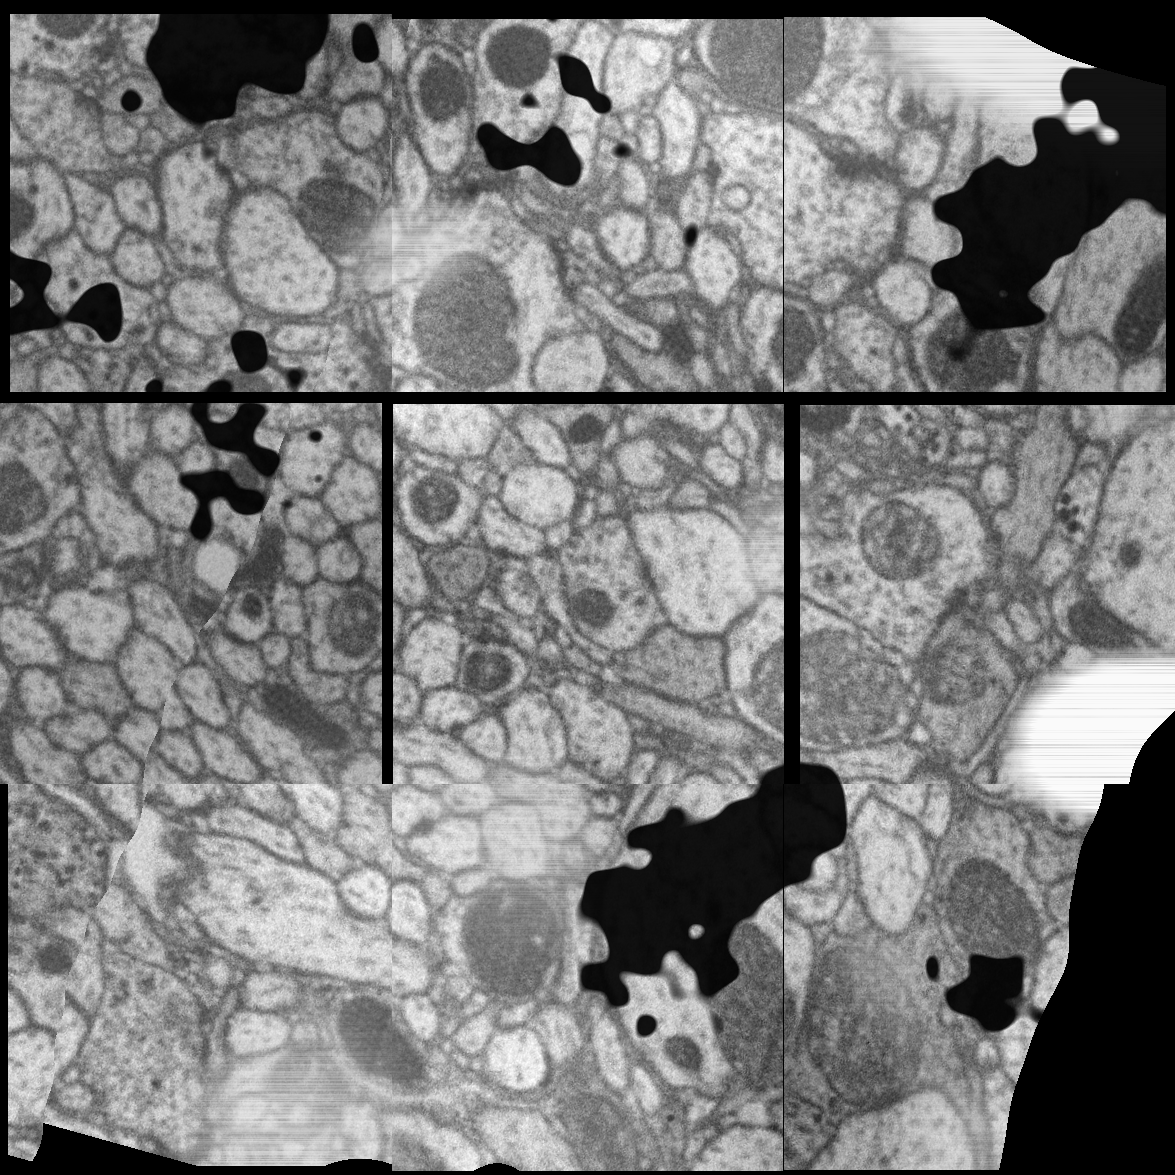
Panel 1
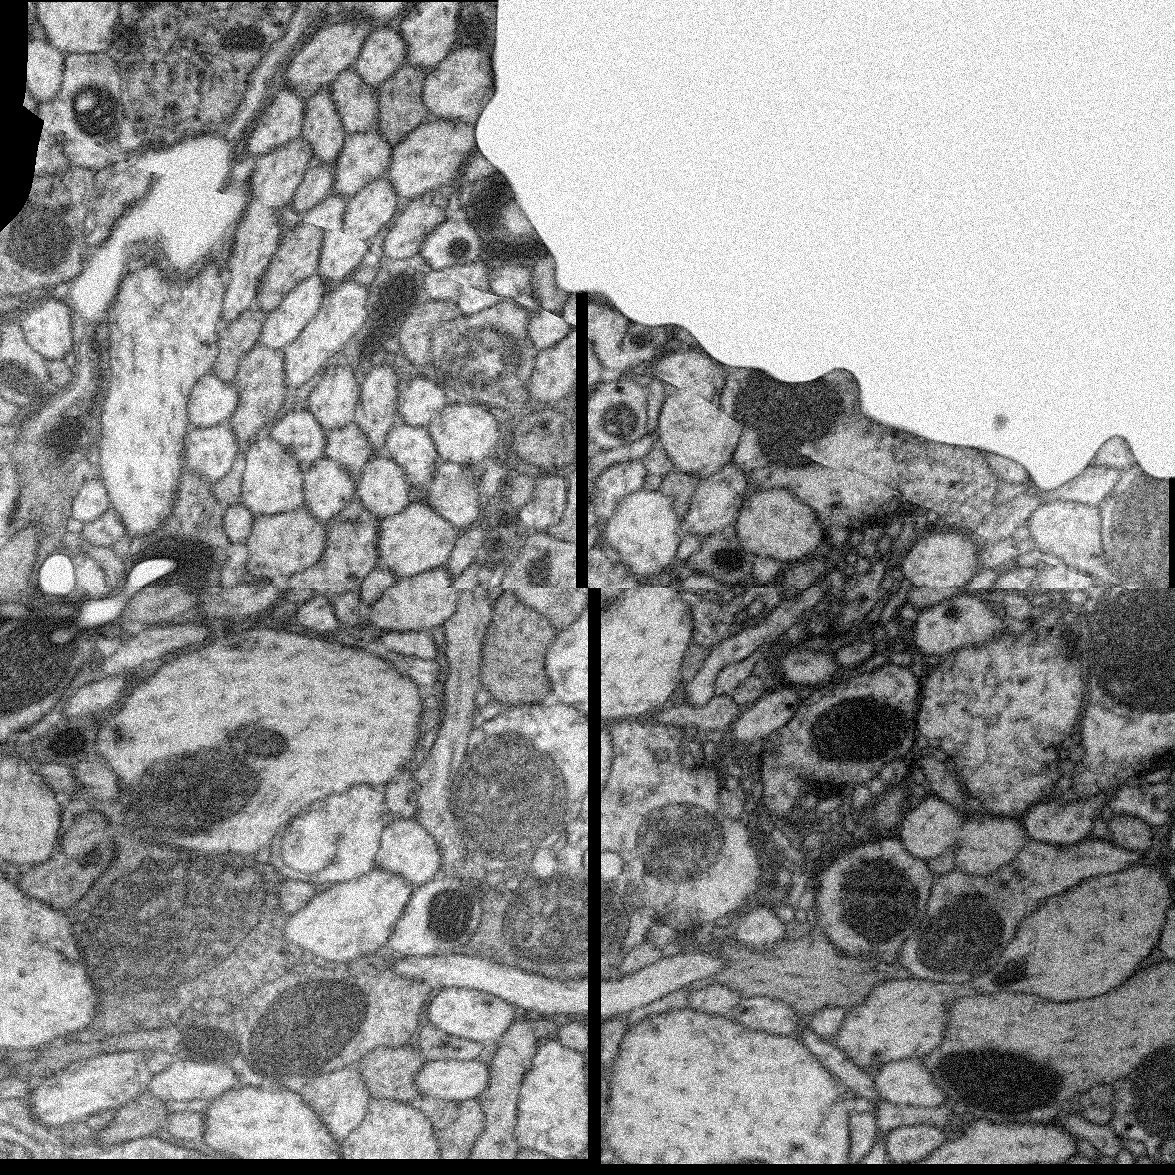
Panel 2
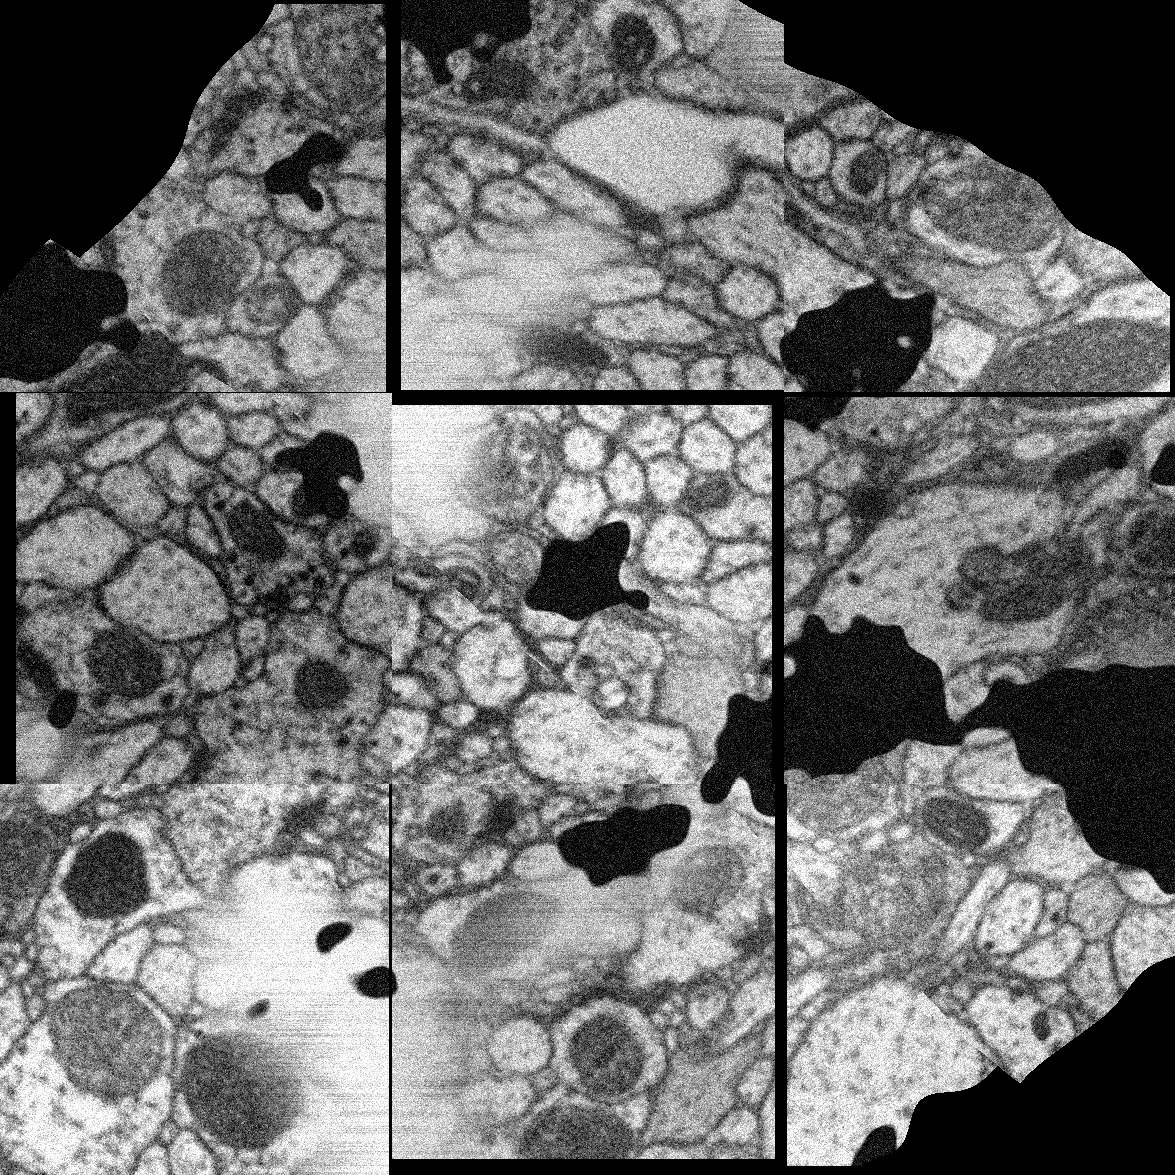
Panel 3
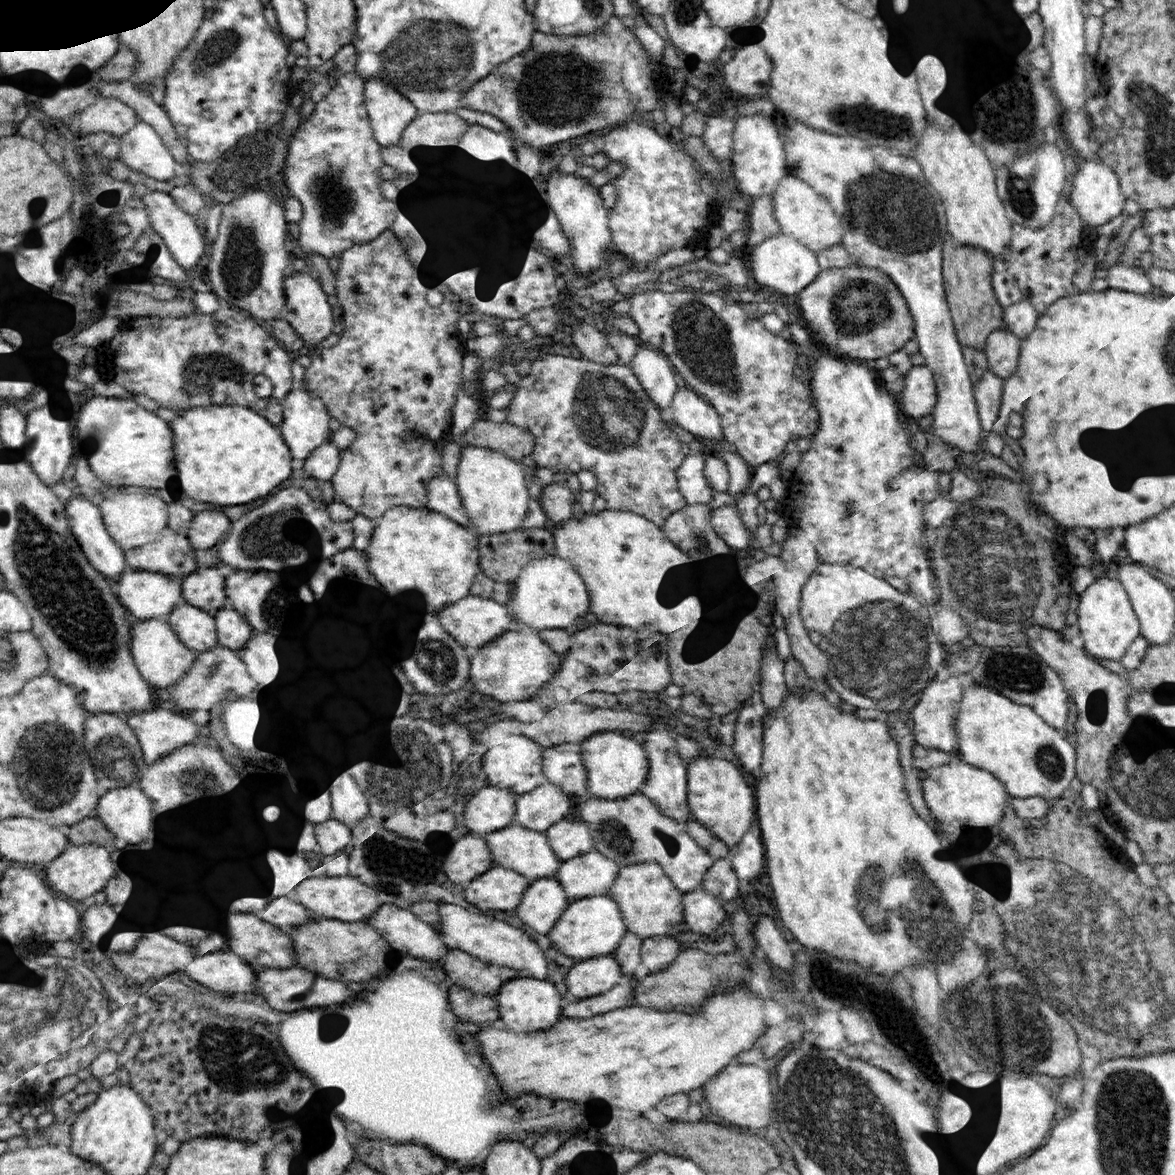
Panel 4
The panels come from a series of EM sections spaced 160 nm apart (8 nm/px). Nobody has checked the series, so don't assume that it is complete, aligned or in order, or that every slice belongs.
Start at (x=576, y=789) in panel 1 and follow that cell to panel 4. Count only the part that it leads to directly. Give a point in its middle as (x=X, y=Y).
(x=628, y=830)

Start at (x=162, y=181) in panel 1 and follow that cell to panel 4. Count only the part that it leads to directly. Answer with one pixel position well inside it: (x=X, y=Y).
(x=125, y=444)

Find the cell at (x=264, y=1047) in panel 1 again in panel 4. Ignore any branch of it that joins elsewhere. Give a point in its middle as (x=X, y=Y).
(x=511, y=1166)

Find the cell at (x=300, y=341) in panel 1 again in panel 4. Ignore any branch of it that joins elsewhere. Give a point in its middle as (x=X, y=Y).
(x=207, y=528)

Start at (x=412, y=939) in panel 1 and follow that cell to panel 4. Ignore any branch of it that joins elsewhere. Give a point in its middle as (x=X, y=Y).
(x=590, y=977)

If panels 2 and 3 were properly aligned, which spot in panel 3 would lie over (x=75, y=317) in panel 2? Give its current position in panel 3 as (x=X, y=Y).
(x=786, y=154)

